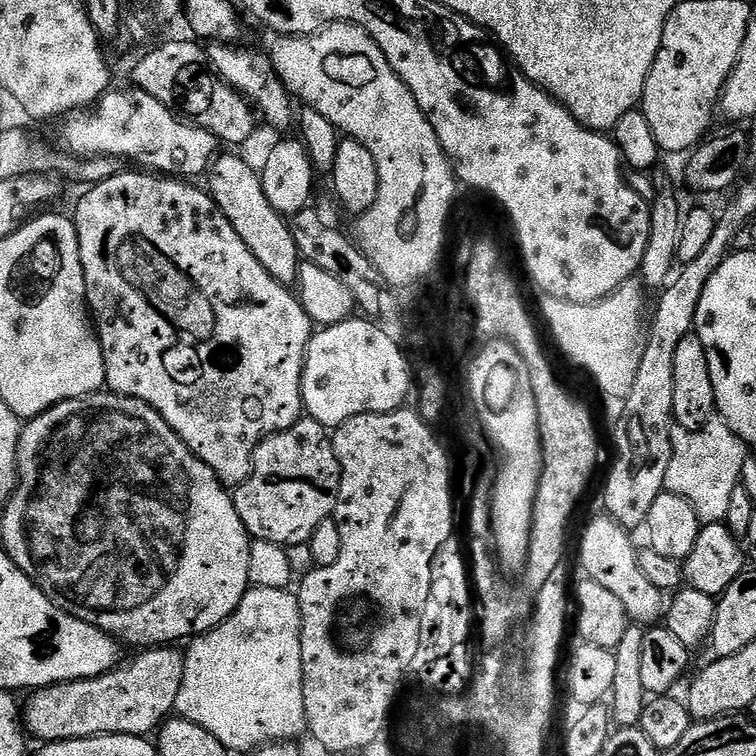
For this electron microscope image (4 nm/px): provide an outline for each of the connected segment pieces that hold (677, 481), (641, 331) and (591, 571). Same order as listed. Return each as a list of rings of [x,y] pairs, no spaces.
[[[713,418],[705,428],[691,432],[679,426],[669,428],[672,453],[670,466],[666,470],[665,489],[682,498],[686,498],[694,506],[701,525],[719,524],[727,518],[730,498],[740,483],[742,466],[746,457],[744,441],[730,430],[725,420]]]
[[[633,278],[622,282],[610,295],[595,300],[593,304],[575,304],[553,296],[541,299],[540,312],[565,358],[585,368],[592,375],[593,382],[608,396],[623,398],[630,394],[630,386],[634,386],[646,339],[646,309],[649,304],[644,292],[645,285]]]
[[[611,518],[596,520],[584,532],[584,541],[580,544],[580,560],[584,563],[583,575],[587,579],[598,582],[622,602],[622,610],[626,610],[629,621],[636,626],[652,626],[656,620],[665,615],[666,596],[646,574],[642,574],[642,566],[638,566],[638,548],[632,545],[629,529]]]

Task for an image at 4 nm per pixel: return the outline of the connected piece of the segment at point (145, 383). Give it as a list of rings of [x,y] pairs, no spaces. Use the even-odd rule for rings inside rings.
[[[125,170],[117,176],[108,178],[100,184],[91,185],[88,192],[76,204],[74,223],[78,234],[78,246],[88,307],[94,321],[96,335],[100,338],[104,355],[104,382],[111,391],[119,396],[138,398],[146,402],[174,430],[188,449],[220,479],[221,484],[229,490],[235,490],[248,481],[252,475],[252,455],[256,447],[275,432],[294,426],[305,415],[302,398],[302,374],[304,373],[304,355],[308,349],[308,341],[314,335],[314,325],[300,305],[299,299],[292,296],[287,287],[278,283],[250,254],[246,242],[238,238],[238,230],[230,226],[230,222],[222,214],[219,206],[203,187],[195,188],[195,183],[185,182],[180,178],[165,178],[160,174],[149,174],[144,170]]]

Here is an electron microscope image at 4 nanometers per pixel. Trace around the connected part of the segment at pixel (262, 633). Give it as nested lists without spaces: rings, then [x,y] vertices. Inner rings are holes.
[[[249,587],[230,618],[195,637],[188,646],[182,690],[178,690],[174,709],[179,719],[202,726],[232,754],[250,754],[263,744],[292,742],[308,732],[300,601],[295,591]]]

